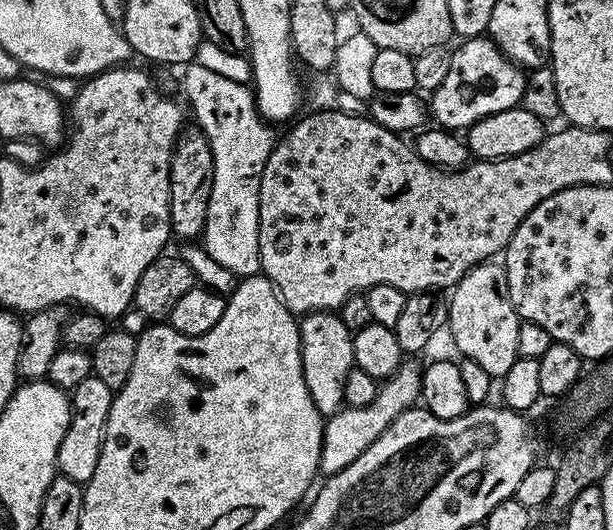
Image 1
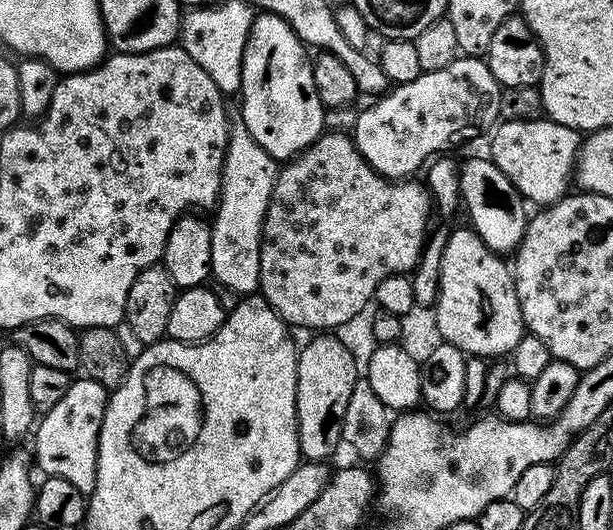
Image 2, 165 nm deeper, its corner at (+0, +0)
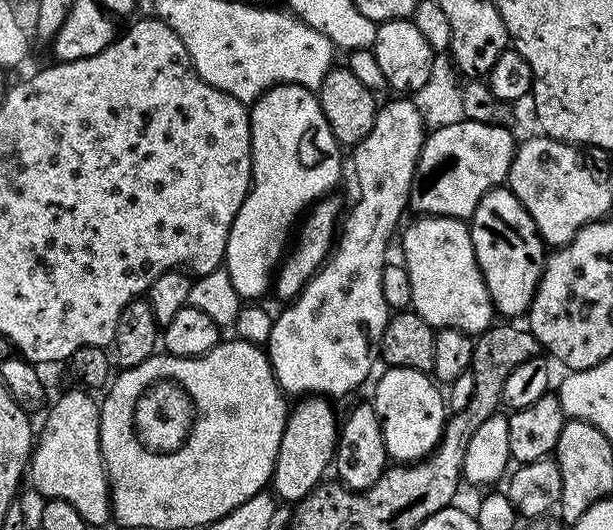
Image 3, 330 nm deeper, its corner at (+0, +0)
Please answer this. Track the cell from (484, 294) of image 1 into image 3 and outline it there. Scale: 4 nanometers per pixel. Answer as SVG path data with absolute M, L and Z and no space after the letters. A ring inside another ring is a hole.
M420 216L405 230L400 248L404 251L402 263L410 274L411 311L417 312L434 330L457 328L460 332L479 334L492 327L492 299L484 276L480 273L472 245L472 234L465 221L456 220L453 216Z

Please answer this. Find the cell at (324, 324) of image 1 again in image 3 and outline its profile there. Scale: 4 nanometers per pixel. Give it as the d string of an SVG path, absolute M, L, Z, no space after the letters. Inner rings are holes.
M309 394L291 405L270 481L271 491L279 499L305 500L325 479L324 471L329 471L333 463L338 439L338 416L336 420L336 412L328 404L331 403L325 397Z

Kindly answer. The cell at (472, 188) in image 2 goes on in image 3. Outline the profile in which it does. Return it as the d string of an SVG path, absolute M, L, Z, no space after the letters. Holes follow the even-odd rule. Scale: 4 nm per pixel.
M497 186L478 202L470 217L470 231L476 261L488 287L493 309L499 315L501 312L504 318L523 317L532 304L546 259L546 245L530 214L522 202L518 202L511 188Z

